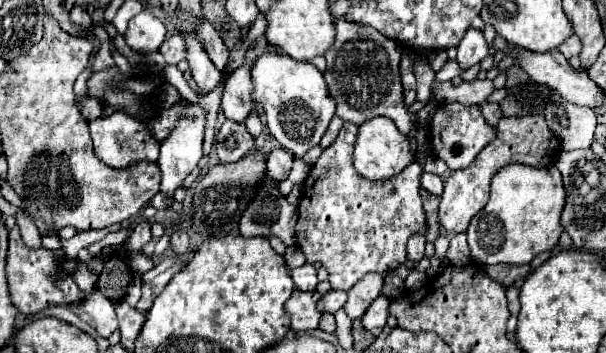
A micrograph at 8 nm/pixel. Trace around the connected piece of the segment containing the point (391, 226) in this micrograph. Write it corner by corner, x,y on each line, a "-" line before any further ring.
344,123
338,141
324,149
318,163
312,165
308,179
304,181
302,197
300,197
300,217
296,223
296,243
306,255
306,263
320,263
328,271
328,281
332,289
350,291
366,273
394,273
406,261
406,243
414,233
426,235
426,213
422,211
420,199
420,175
422,167
418,163
404,169
398,177
390,181
366,181
354,165
352,151
358,135
356,123

